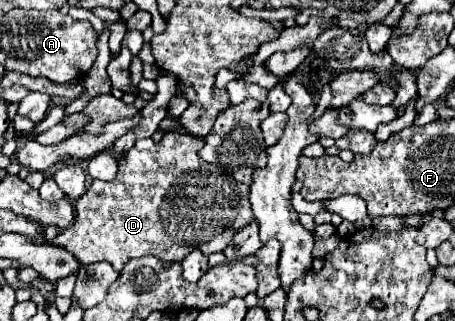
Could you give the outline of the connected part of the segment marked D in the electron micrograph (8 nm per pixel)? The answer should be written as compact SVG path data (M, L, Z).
M166 131L162 141L152 141L152 139L140 139L134 143L134 147L124 155L124 157L118 157L118 175L114 177L114 181L100 181L100 179L94 179L88 187L88 191L76 201L76 217L74 217L74 223L60 231L58 237L52 241L54 245L60 245L64 247L66 251L70 251L80 265L88 265L88 263L96 263L96 261L108 261L116 271L122 271L122 267L126 265L126 261L130 259L138 259L138 257L144 257L144 255L156 255L160 257L162 261L182 261L192 249L200 249L204 255L210 255L210 253L216 253L216 251L222 251L226 249L226 245L232 241L232 237L236 235L236 231L240 231L244 225L248 225L254 215L252 215L252 207L250 207L250 201L248 201L248 185L240 185L238 181L232 181L232 177L228 177L228 173L220 173L220 169L216 169L216 165L210 165L206 161L202 161L198 157L198 151L204 147L204 141L194 137L194 135L184 135L184 133L178 133L178 131Z

